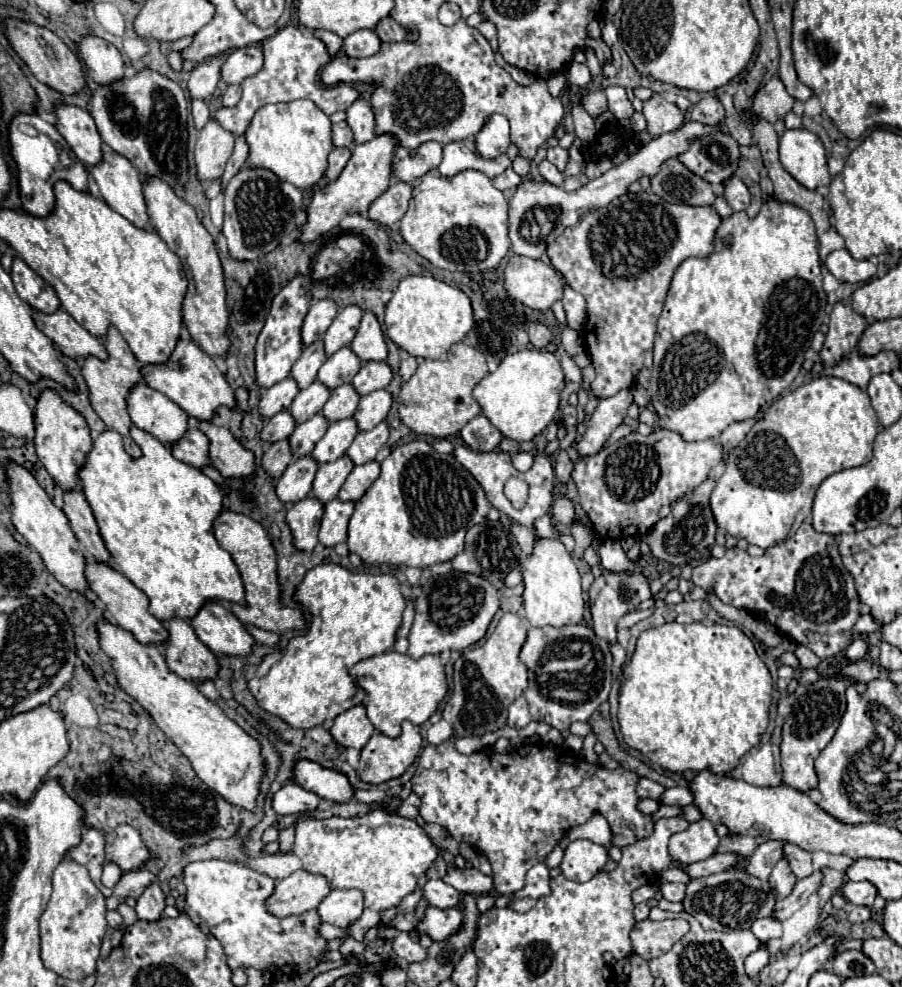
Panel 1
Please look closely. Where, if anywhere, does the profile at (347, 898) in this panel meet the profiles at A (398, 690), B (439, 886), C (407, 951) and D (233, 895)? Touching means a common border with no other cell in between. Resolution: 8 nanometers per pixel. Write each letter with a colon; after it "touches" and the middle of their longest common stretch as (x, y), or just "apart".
A: apart
B: apart
C: apart
D: touches (318, 915)

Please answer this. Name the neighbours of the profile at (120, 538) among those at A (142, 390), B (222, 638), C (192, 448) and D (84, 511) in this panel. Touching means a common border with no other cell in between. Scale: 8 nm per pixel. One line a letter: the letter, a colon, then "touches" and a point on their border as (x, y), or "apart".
A: touches (151, 435)
B: touches (206, 603)
C: touches (182, 461)
D: touches (98, 526)

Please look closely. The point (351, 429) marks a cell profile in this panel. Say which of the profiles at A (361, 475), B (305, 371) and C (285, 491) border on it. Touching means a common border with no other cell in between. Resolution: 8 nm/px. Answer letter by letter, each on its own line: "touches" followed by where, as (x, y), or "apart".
A: apart
B: apart
C: touches (314, 459)

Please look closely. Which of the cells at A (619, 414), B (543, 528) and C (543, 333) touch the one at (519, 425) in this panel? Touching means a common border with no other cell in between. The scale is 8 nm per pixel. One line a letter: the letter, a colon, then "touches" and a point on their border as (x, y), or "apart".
A: apart
B: apart
C: touches (537, 347)

